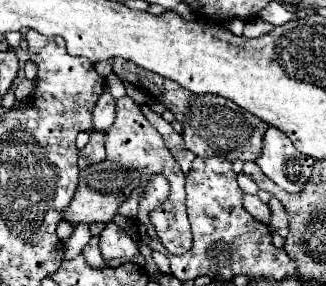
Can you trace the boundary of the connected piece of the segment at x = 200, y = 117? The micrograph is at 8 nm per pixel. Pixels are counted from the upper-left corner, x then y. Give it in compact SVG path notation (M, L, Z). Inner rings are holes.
M113 58L113 72L117 76L121 76L123 80L127 80L139 88L145 88L159 102L163 102L169 112L173 112L175 120L181 122L181 126L183 126L185 148L191 150L195 156L201 156L201 158L221 156L229 162L257 160L261 156L261 146L263 146L263 136L265 136L267 124L257 120L257 116L245 112L231 100L221 98L221 96L191 96L189 90L181 88L173 80L167 80L159 74L153 74L153 72L149 72L129 60L121 60L121 58Z

